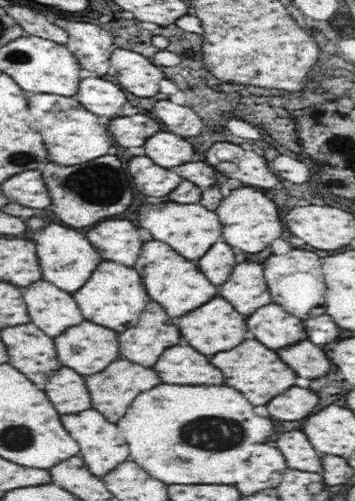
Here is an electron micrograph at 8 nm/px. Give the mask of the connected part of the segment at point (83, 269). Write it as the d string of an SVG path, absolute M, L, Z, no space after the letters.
M50 224L50 226L34 232L32 240L36 244L42 280L52 282L54 286L58 286L70 294L80 290L92 278L92 274L98 270L98 266L104 262L104 258L98 256L98 250L88 242L86 234L80 234L76 228L68 228L64 224L62 226Z

